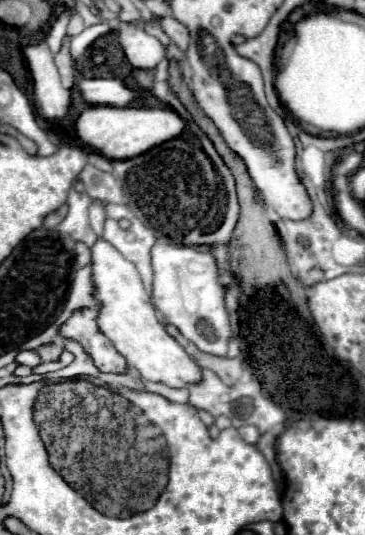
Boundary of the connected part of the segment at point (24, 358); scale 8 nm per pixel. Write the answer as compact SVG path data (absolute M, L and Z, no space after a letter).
M27 350L27 352L19 352L19 356L17 356L17 362L19 362L19 364L25 364L25 366L31 366L31 368L35 368L35 366L39 366L39 364L41 364L41 358L37 356L37 352L33 352L33 350Z

